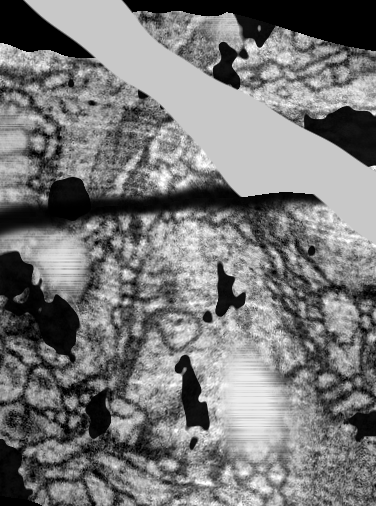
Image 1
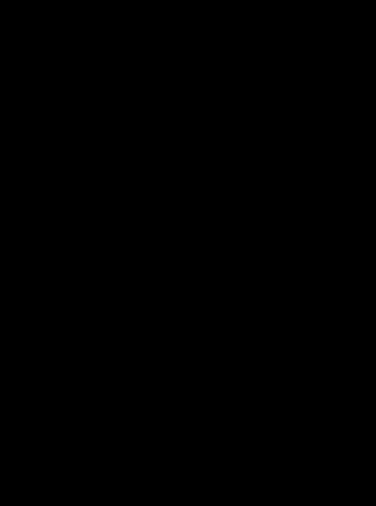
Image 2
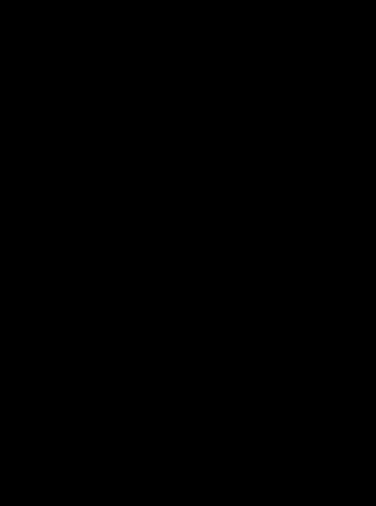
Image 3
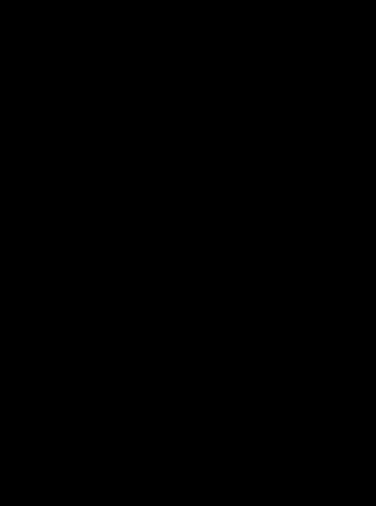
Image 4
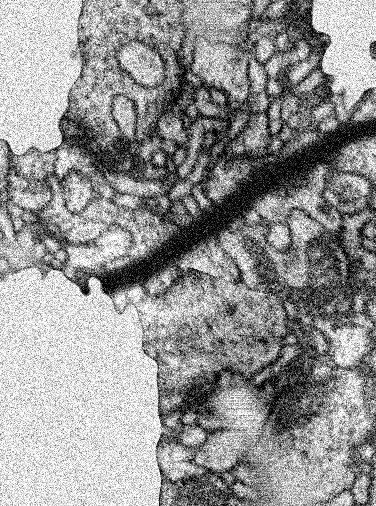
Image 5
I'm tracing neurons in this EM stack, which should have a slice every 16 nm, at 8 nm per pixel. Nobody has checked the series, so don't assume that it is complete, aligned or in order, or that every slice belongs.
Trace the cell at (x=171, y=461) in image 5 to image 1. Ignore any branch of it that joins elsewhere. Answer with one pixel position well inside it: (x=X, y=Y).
(x=347, y=360)

